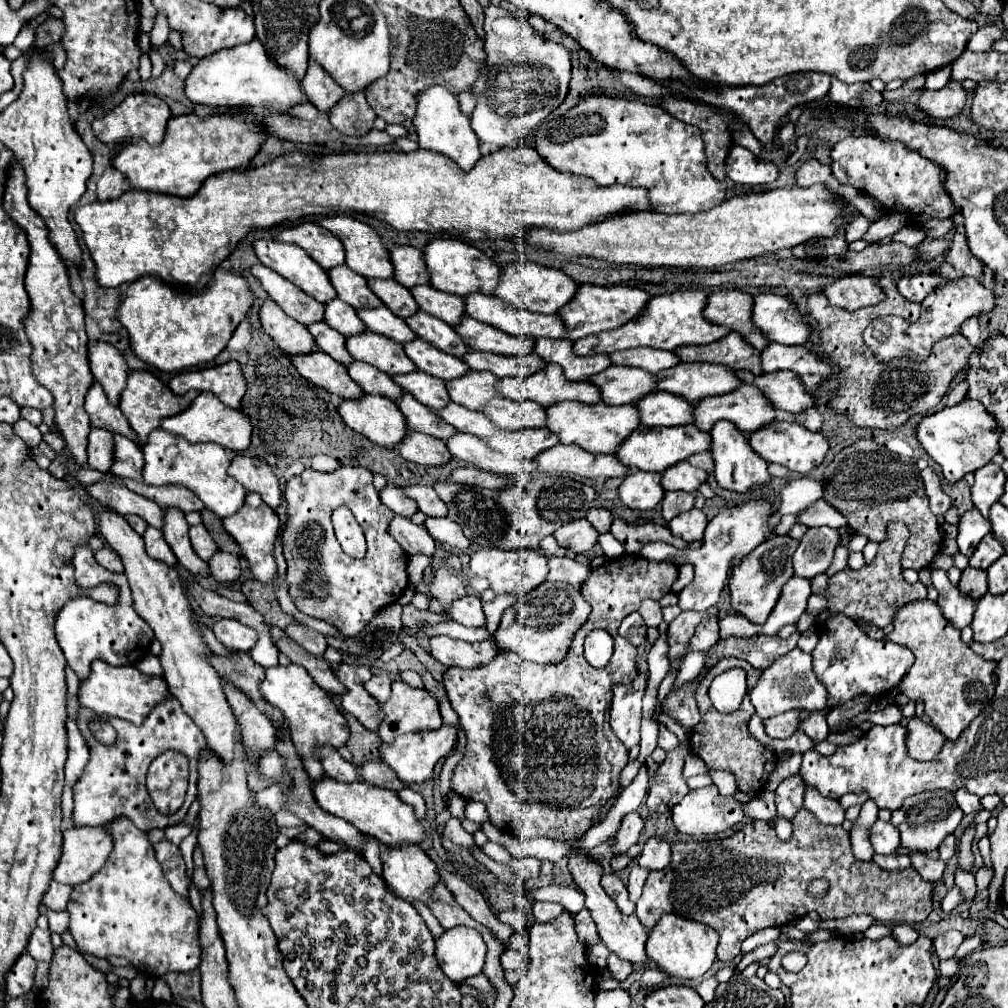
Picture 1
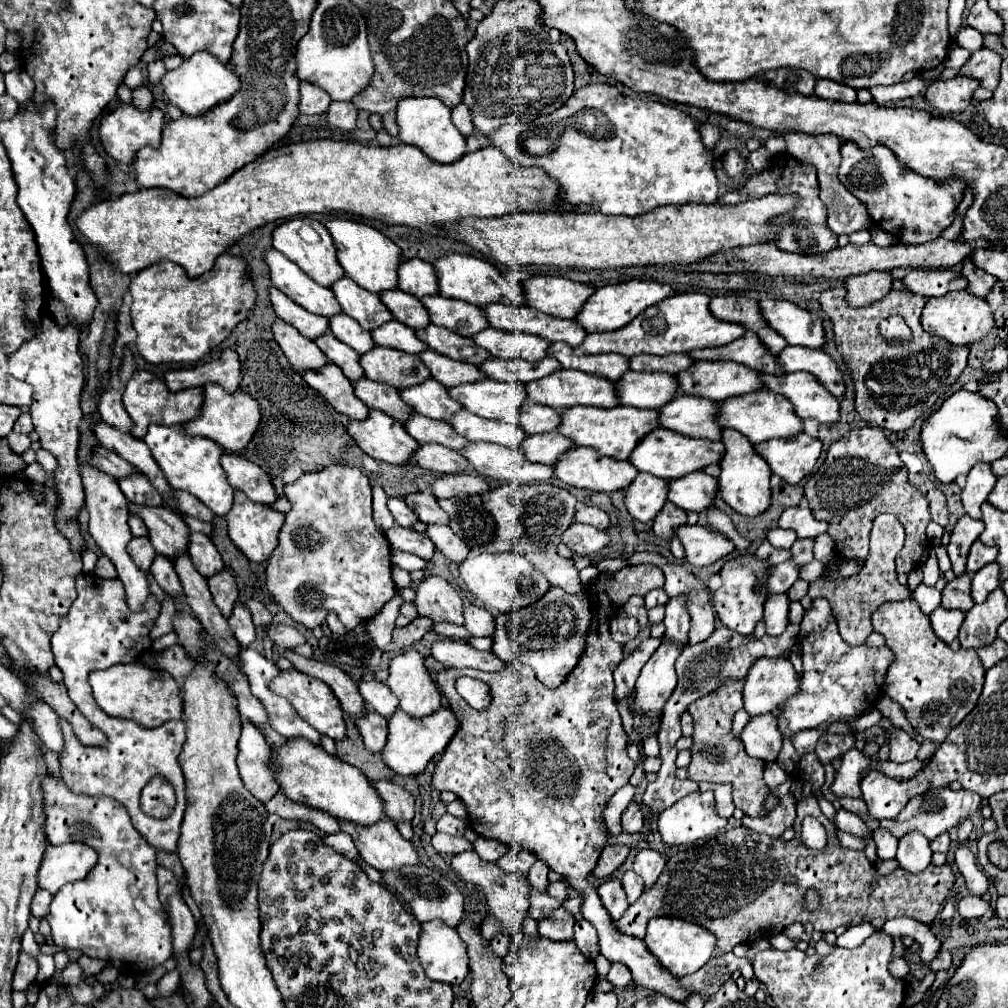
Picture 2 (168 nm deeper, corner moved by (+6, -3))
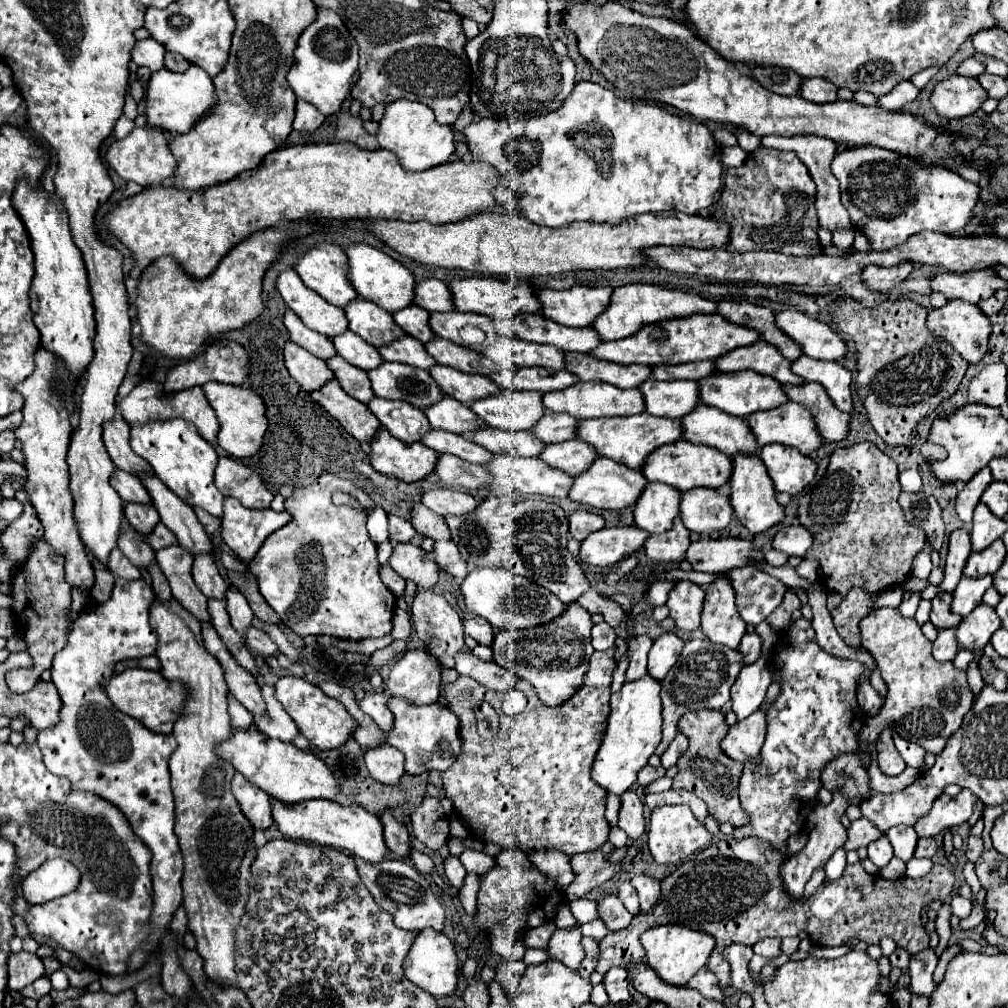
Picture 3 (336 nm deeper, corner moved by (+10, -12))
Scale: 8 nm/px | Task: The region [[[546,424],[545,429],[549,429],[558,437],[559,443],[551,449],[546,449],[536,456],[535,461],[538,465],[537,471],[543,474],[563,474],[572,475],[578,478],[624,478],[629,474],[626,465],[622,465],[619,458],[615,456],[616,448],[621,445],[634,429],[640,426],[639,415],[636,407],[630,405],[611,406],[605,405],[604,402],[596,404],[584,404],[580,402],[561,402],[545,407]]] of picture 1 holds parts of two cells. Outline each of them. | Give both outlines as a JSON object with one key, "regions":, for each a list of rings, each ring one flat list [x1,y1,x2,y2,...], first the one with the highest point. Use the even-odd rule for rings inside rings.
{"regions":[[[561,402,545,407,545,412,545,429,554,433,559,443,579,445,589,453,615,454,618,445,621,445,641,424,638,411,633,404,611,406,605,405,604,402]],[[557,443,536,456,537,471,543,474,572,475,578,478,624,478,629,474,615,454,589,453,579,445]]]}

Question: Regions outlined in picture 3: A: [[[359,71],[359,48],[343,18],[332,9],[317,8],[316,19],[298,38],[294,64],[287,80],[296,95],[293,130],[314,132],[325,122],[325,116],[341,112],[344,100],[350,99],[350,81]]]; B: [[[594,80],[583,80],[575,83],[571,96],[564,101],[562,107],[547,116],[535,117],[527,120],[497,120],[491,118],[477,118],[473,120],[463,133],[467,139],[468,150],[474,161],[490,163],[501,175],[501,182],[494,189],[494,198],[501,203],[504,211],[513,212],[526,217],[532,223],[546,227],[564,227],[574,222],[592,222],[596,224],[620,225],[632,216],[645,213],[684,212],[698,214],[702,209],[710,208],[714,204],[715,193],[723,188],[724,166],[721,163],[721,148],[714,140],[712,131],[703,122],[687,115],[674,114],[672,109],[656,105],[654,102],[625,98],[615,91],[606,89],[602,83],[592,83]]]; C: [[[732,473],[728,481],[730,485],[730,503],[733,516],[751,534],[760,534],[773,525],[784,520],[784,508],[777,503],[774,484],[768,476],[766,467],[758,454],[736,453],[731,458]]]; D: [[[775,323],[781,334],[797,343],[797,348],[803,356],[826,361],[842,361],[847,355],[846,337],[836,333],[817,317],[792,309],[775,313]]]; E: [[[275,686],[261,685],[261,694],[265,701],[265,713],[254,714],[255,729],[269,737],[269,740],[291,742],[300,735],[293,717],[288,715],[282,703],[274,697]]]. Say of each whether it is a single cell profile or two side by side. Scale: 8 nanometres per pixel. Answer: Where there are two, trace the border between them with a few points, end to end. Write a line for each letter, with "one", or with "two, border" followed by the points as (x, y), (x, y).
A: two, border (297, 99), (302, 98), (310, 102), (324, 116)
B: one
C: one
D: one
E: one

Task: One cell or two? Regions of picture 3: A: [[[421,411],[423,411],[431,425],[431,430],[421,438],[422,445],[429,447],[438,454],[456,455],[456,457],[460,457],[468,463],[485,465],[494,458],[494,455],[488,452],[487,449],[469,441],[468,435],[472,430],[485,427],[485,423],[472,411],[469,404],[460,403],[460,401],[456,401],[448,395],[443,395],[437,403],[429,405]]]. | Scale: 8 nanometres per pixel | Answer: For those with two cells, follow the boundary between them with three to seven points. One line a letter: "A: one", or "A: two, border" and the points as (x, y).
A: two, border (431, 429), (449, 430), (467, 435)

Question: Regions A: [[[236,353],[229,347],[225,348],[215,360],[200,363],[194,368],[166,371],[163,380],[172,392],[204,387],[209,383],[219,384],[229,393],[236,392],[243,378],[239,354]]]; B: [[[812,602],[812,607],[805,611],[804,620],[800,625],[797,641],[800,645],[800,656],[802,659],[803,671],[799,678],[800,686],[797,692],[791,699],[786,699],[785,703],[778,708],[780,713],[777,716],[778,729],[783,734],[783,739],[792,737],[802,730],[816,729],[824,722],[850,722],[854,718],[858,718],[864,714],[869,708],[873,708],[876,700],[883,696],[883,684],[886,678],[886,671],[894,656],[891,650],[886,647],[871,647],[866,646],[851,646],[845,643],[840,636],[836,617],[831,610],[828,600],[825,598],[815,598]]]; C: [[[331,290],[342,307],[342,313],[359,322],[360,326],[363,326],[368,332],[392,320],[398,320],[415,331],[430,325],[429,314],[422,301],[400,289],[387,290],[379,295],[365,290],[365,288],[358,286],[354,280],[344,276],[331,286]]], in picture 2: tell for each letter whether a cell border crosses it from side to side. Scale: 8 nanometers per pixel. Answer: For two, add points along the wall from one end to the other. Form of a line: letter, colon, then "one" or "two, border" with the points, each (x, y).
A: one
B: one
C: two, border (379, 295), (382, 303), (395, 319)

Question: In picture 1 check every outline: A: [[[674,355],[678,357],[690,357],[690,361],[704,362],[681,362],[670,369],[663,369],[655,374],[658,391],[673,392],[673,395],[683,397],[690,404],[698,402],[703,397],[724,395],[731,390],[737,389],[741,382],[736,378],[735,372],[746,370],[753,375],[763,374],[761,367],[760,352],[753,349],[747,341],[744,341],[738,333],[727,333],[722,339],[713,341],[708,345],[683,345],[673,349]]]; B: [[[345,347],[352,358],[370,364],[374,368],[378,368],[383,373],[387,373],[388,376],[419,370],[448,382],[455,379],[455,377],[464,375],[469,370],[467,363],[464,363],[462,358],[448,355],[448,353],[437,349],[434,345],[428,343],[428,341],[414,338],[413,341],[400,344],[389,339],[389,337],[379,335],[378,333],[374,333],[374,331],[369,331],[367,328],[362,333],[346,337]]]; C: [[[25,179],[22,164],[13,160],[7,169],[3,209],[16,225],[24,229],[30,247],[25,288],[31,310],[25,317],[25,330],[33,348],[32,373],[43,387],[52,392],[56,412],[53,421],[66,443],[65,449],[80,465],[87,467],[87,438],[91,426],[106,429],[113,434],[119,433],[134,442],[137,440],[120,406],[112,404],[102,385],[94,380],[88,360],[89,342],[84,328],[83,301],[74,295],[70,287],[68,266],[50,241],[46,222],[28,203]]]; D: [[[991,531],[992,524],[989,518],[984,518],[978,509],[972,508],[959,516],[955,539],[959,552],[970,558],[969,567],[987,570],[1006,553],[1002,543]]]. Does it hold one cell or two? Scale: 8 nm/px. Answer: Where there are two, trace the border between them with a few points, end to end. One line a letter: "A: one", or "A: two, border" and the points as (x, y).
A: two, border (702, 362), (721, 364), (734, 372)
B: two, border (403, 344), (402, 348), (405, 354), (413, 362), (416, 369)
C: two, border (94, 380), (84, 397), (84, 408), (91, 425)
D: two, border (990, 532), (976, 545), (969, 557)

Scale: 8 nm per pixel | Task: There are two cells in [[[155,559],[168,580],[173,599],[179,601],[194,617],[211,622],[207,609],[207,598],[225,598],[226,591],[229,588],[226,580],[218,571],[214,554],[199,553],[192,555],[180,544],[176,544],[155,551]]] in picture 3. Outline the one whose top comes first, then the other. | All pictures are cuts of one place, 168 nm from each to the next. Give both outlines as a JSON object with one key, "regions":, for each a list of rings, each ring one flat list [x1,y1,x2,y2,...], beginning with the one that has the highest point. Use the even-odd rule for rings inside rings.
{"regions":[[[180,544,155,551,156,562,168,580,173,599,179,601,194,617,211,622,207,597,196,588,191,575,193,557]],[[199,553,193,557,191,575,196,588,207,598,225,598,229,586,218,571,214,554]]]}

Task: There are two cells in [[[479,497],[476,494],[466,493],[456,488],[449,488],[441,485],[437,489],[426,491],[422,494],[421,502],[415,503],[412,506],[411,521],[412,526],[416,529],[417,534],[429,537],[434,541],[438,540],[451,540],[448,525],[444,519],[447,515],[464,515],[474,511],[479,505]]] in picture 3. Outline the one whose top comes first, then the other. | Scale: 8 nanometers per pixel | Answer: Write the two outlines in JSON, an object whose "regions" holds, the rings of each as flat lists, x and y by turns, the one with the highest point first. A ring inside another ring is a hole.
{"regions":[[[443,485,437,489,424,492,421,498,421,502,425,507,441,517,470,513,478,507,479,501,480,499,476,494,473,495]],[[422,502,412,506,409,521,416,529,417,534,424,536,424,538,429,537,434,541,451,540,451,534,444,517,425,507]]]}

